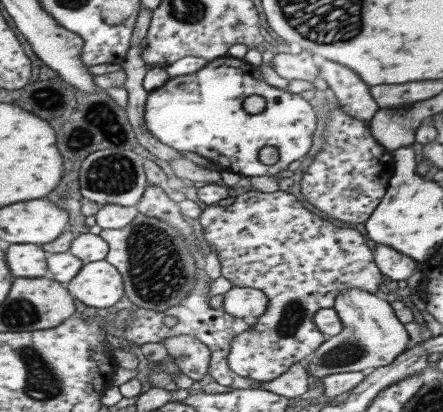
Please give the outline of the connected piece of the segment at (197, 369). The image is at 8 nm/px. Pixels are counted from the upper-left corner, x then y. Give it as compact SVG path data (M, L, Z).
M187 334L169 336L161 340L161 343L165 346L168 357L173 358L173 363L184 376L200 382L209 372L211 351L193 336Z

